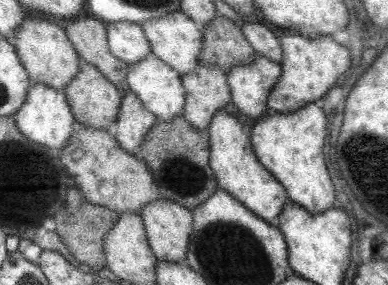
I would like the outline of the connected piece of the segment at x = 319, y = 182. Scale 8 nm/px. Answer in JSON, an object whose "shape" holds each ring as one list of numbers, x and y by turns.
{"shape":[[231,101,224,110,245,127,258,163,282,185,289,201,315,214,331,209,335,201,335,191,329,181,321,153,327,121,317,102,307,103,302,108,286,114,269,112,257,120,243,115]]}

